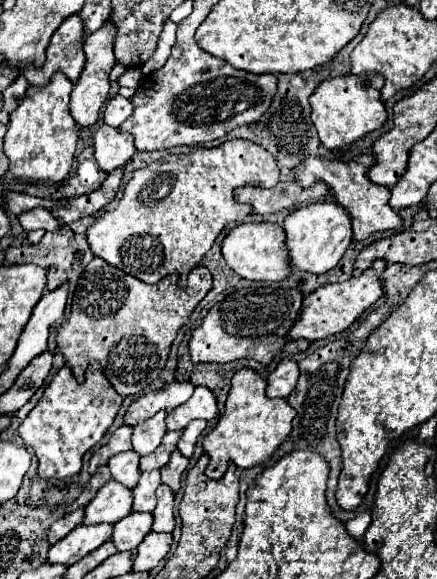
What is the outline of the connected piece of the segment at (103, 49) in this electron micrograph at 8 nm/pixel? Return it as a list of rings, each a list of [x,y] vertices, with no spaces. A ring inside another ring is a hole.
[[[107,21],[99,31],[95,31],[93,35],[89,35],[85,39],[85,69],[77,81],[77,85],[71,91],[71,117],[75,119],[75,123],[79,127],[91,127],[97,123],[99,119],[99,111],[103,107],[103,103],[107,101],[107,93],[109,93],[109,71],[115,65],[115,57],[113,57],[113,37],[115,37],[115,27]]]

